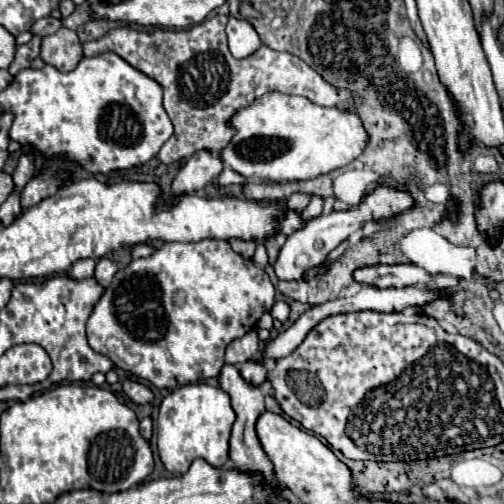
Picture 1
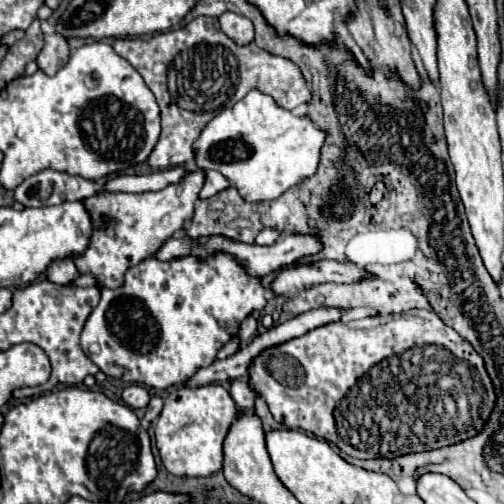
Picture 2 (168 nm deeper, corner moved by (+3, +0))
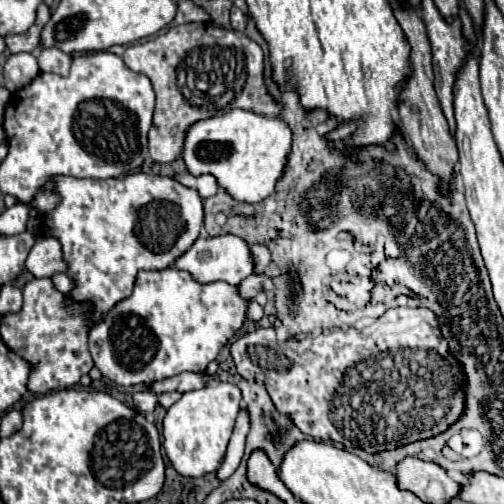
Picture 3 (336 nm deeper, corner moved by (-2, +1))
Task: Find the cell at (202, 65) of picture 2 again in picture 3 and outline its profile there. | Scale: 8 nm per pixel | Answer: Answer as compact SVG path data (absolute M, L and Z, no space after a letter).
M210 22L174 26L148 42L132 44L122 56L124 64L150 78L156 92L156 110L148 132L148 150L154 162L166 164L182 154L186 130L204 118L228 110L252 110L262 116L278 116L280 106L264 86L262 48L240 32L218 28Z

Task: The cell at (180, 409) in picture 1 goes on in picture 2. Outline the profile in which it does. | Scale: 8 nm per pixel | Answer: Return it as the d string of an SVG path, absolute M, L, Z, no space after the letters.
M219 385L173 387L155 423L155 439L165 469L179 477L207 477L223 467L223 439L237 417L237 405L229 391Z

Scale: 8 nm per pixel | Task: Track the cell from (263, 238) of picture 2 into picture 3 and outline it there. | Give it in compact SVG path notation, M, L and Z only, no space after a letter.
M262 244L250 246L250 256L252 256L252 264L254 264L254 274L264 274L264 268L270 262L270 254L268 254L266 246L262 246Z

